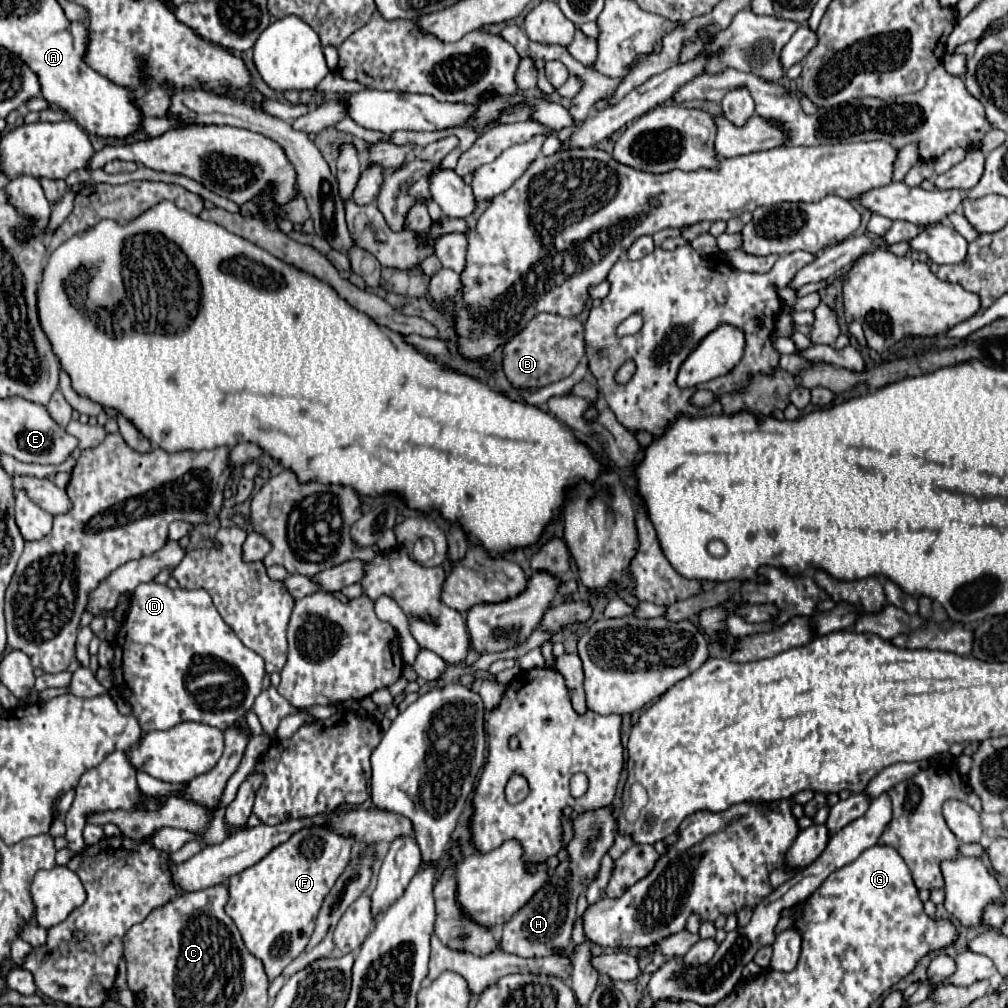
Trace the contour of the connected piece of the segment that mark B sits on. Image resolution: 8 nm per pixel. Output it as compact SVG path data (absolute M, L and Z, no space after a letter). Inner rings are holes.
M539 313L503 345L503 371L513 387L545 387L569 377L583 355L583 325L577 317Z

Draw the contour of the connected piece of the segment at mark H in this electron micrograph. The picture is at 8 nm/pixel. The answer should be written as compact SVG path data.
M603 807L599 811L589 811L575 817L573 841L567 847L569 861L561 863L553 873L551 881L547 881L541 887L541 891L537 891L533 899L503 925L501 945L505 953L515 953L521 957L545 957L557 949L567 949L571 945L571 931L577 917L575 915L577 897L587 889L587 883L595 879L601 857L613 845L615 835L617 835L617 821L611 817L611 807Z

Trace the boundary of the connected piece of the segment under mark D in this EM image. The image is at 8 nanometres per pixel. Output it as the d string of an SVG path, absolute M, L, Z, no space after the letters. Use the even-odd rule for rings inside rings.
M155 581L139 585L131 595L131 609L117 633L117 639L119 641L115 641L115 659L111 663L113 683L115 683L117 693L131 705L131 709L133 709L135 717L139 719L141 729L145 733L155 731L155 729L171 729L185 721L205 723L205 725L225 731L225 729L229 729L229 725L233 725L239 717L243 717L253 707L255 697L261 693L261 683L265 677L263 659L239 641L239 637L233 633L233 629L217 613L215 605L205 589L181 589L181 587L169 589L167 585L161 585ZM193 655L213 655L219 661L223 661L225 665L229 665L245 683L243 685L245 689L239 687L239 693L237 693L243 701L217 703L211 707L201 705L185 687L185 679L189 673L189 661Z

